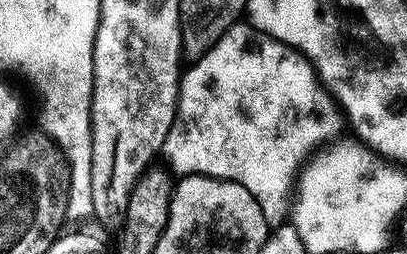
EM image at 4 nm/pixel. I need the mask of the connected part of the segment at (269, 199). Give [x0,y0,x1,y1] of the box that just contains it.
[161,23,341,223]

